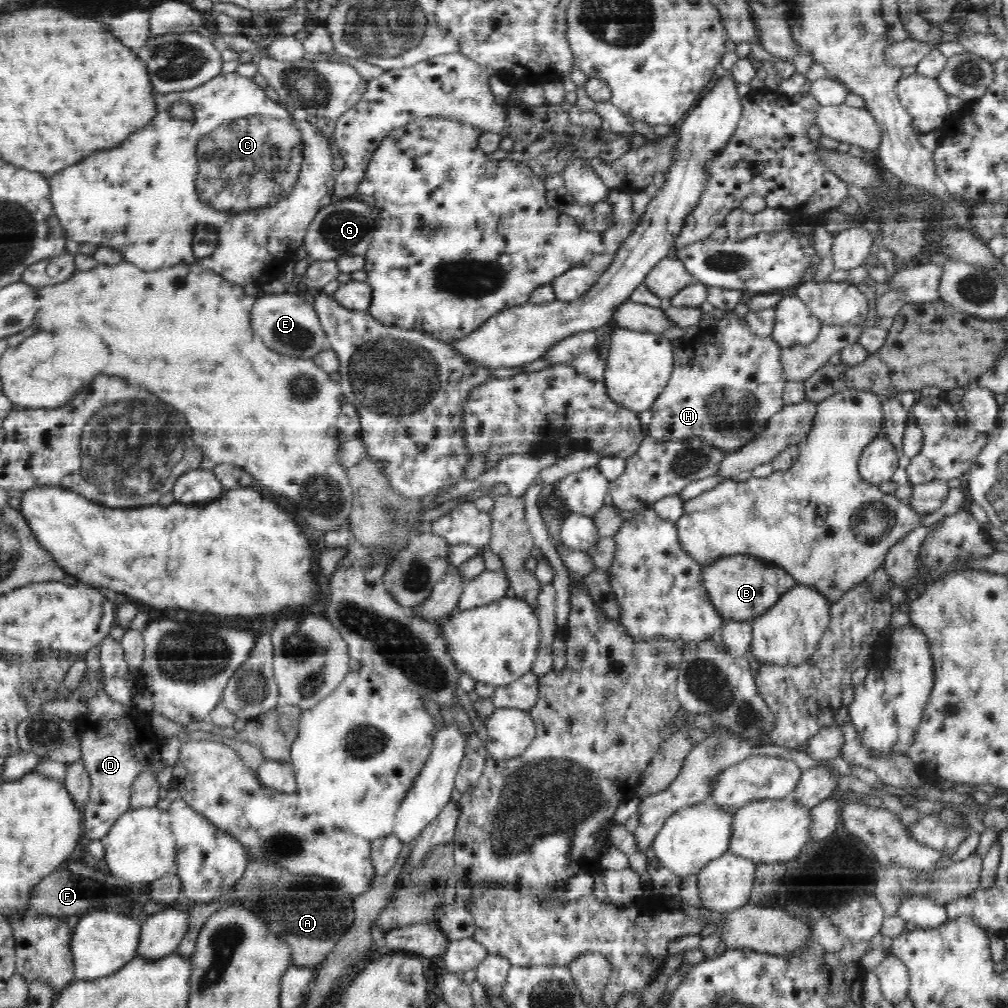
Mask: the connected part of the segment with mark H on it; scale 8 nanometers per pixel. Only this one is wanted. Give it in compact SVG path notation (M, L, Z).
M733 310L717 315L714 327L700 332L688 342L681 340L680 346L672 344L675 364L671 378L649 408L652 420L648 434L658 442L698 438L724 453L732 452L762 436L772 416L784 408L782 390L787 380L780 361L781 346L772 335L756 335L746 319L738 317Z

